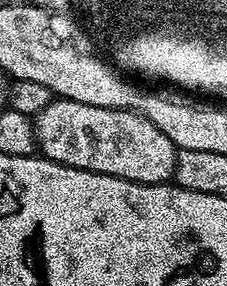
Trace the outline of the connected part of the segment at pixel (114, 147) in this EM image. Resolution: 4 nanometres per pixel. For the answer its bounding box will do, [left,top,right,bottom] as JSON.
[34,98,176,184]

